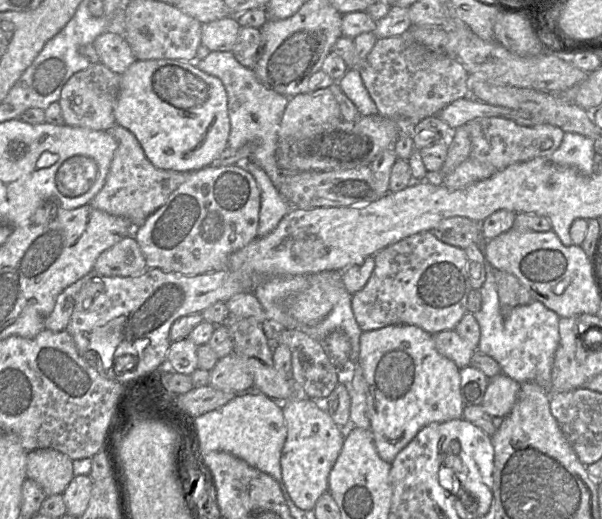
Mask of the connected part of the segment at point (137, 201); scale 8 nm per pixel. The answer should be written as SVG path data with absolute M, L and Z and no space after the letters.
M116 125L108 131L117 141L108 175L103 188L90 201L94 208L130 221L135 228L160 208L191 174L156 168L146 157L137 138L127 129Z

